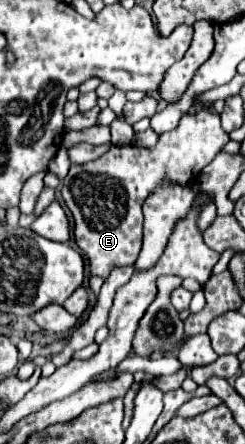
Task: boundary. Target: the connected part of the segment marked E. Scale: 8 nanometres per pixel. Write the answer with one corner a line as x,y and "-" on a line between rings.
207,109
197,111
193,115
183,115
181,123
159,137
157,145
153,147
137,147
137,145
113,145
103,157
85,163
85,165
71,165
67,177
63,179
61,195
67,205
67,209
73,215
73,235
75,243
83,251
83,255
89,261
89,277
101,277
107,279
109,271
113,267
129,267
135,263
139,249
141,249
141,227
143,227
143,213
141,205
143,201
157,191
163,183
171,185
189,185
203,167
207,167
215,155
221,153
225,143
229,141
229,135
223,131
219,123
219,113
211,113

